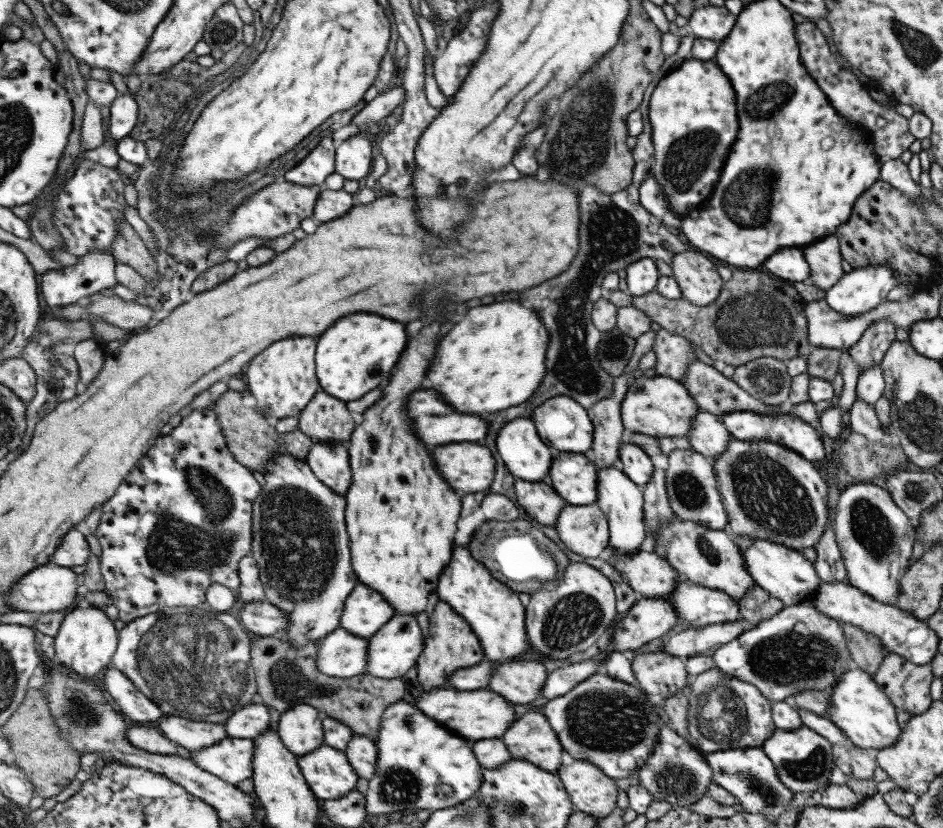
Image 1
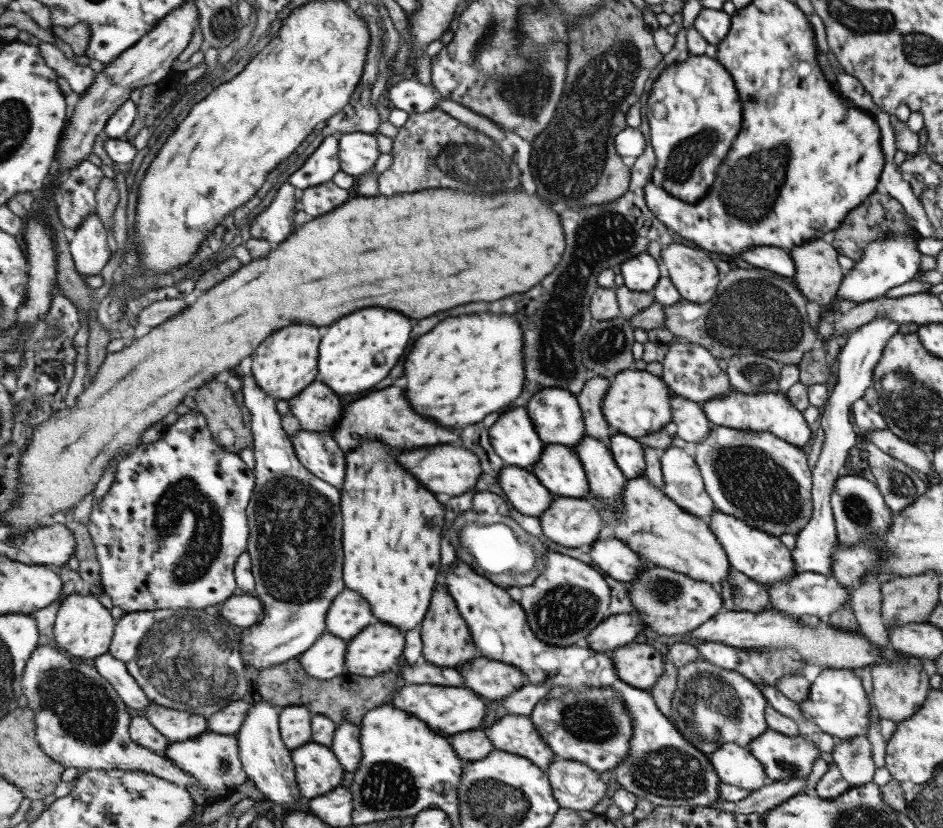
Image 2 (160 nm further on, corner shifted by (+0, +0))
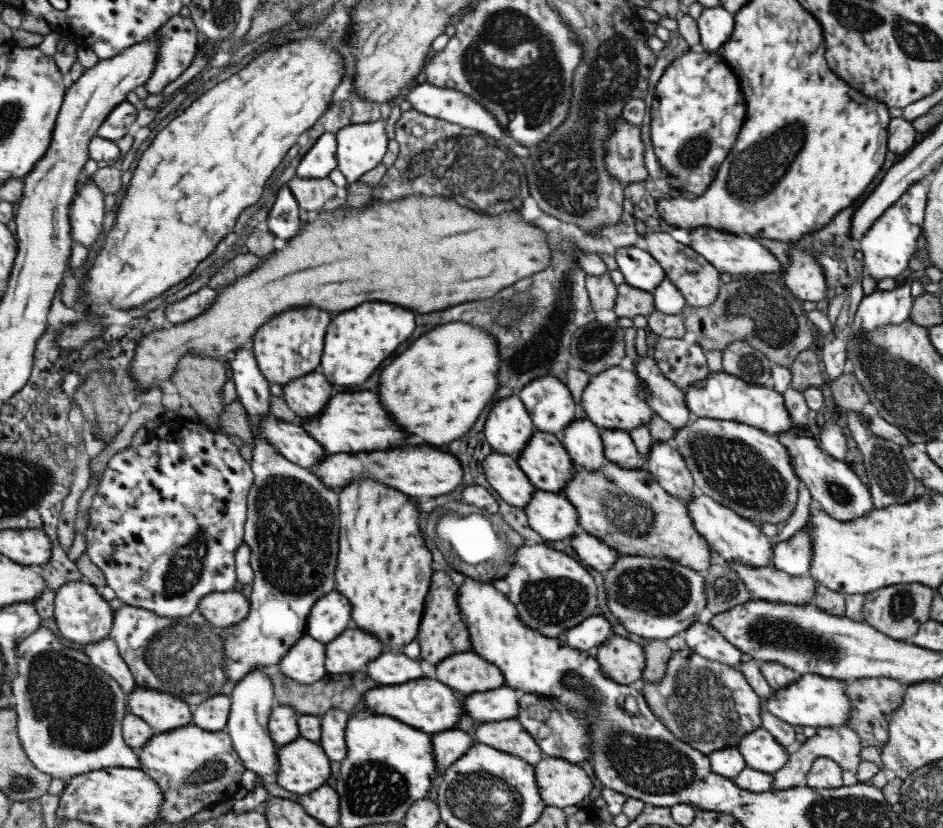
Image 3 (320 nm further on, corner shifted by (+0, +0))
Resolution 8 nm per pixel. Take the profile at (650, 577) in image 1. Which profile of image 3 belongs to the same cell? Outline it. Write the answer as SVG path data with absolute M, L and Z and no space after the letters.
M585 532L569 537L569 544L577 555L578 561L601 572L612 567L619 554L605 542Z

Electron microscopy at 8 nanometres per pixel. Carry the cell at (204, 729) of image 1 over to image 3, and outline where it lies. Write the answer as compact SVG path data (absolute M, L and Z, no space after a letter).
M137 685L128 695L130 712L144 718L156 734L181 729L194 722L193 708L182 698Z

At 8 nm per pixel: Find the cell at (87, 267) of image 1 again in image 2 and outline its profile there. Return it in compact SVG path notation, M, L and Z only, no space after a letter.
M91 213L74 232L70 249L76 262L76 269L82 276L95 276L111 260L109 236L103 219L98 213Z

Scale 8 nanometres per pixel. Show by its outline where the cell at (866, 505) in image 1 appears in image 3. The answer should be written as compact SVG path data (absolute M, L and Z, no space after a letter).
M789 432L774 436L785 447L795 476L799 482L805 485L811 494L812 501L826 511L831 518L843 522L850 521L873 509L869 488L857 478L849 465L825 454L810 437L796 436L796 434L789 434Z

